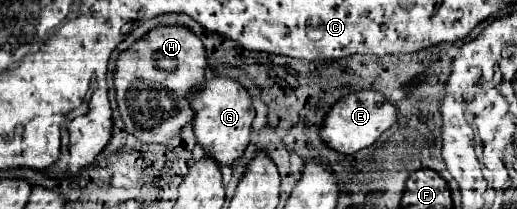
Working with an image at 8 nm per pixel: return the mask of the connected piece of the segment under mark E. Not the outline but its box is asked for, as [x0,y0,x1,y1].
[320,91,396,155]

